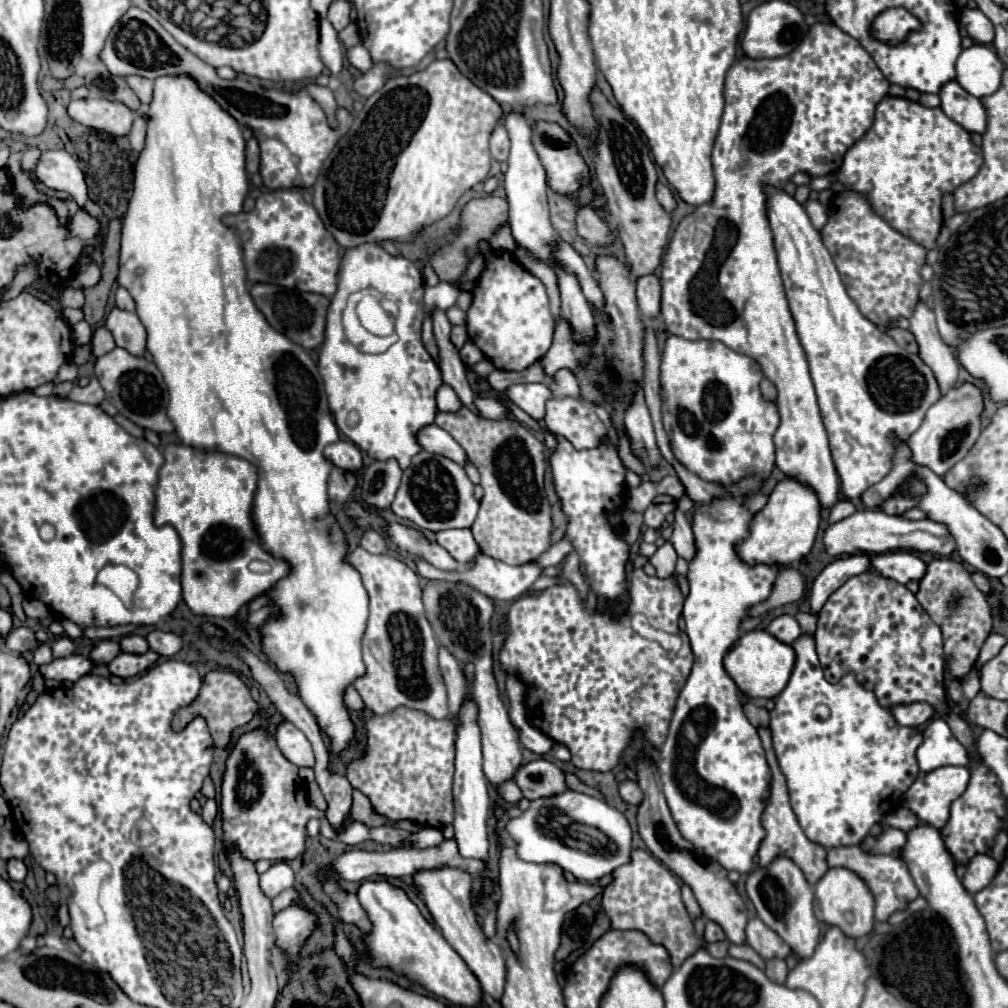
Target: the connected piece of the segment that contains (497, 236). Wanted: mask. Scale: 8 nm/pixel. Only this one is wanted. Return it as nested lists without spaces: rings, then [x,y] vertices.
[[[508,222],[502,224],[502,226],[498,226],[498,230],[496,230],[496,232],[492,234],[492,238],[490,238],[490,246],[492,246],[494,250],[498,250],[498,248],[514,250],[514,248],[516,248],[516,242],[514,242],[514,238],[512,238],[512,232],[510,232]]]

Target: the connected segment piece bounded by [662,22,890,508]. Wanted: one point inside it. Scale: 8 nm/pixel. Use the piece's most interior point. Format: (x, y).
(720, 281)

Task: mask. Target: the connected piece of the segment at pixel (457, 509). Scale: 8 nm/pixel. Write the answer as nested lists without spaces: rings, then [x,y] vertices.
[[[422,450],[404,470],[392,510],[398,516],[410,518],[422,532],[438,532],[448,528],[470,528],[478,514],[478,502],[474,498],[474,484],[462,466],[446,456]]]

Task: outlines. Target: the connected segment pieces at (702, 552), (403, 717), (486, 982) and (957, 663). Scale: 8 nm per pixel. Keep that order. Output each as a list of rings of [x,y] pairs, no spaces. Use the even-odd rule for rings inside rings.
[[[746,478],[740,484],[734,484],[728,488],[730,496],[718,498],[710,504],[696,508],[692,530],[696,536],[698,552],[696,552],[696,558],[690,562],[690,572],[688,572],[690,594],[684,602],[684,612],[682,612],[686,620],[686,634],[690,638],[692,652],[694,652],[694,668],[686,686],[682,688],[678,696],[668,738],[662,744],[660,760],[658,760],[658,772],[660,772],[664,796],[668,800],[672,818],[678,824],[678,830],[682,832],[682,836],[694,842],[698,850],[702,850],[708,858],[714,858],[726,870],[736,870],[740,874],[746,874],[752,870],[754,856],[760,848],[760,842],[766,836],[766,830],[760,818],[770,798],[772,774],[770,774],[766,754],[758,736],[758,728],[754,728],[744,716],[742,704],[738,700],[738,688],[734,680],[726,674],[722,666],[722,658],[732,648],[732,644],[740,638],[740,622],[748,616],[748,608],[758,602],[764,602],[770,596],[774,580],[778,576],[778,566],[768,566],[768,564],[748,566],[746,562],[736,560],[736,552],[734,552],[734,544],[746,538],[748,524],[752,520],[752,514],[742,506],[742,496],[748,492],[760,490],[760,486],[762,486],[760,478]]]
[[[398,708],[386,716],[366,714],[366,738],[368,752],[362,760],[348,764],[348,782],[366,794],[376,808],[376,812],[392,820],[412,820],[420,826],[442,828],[454,820],[454,800],[452,800],[452,774],[454,774],[454,740],[456,730],[450,718],[434,720],[420,710]]]
[[[434,870],[434,872],[418,872],[414,876],[414,882],[420,886],[420,894],[432,912],[438,928],[442,930],[448,944],[462,956],[462,960],[468,964],[468,968],[478,978],[484,992],[488,992],[494,1000],[504,992],[506,986],[506,964],[504,954],[500,952],[500,946],[494,944],[484,930],[478,926],[474,918],[474,910],[470,904],[470,890],[472,890],[472,876],[462,870]]]
[[[938,558],[928,564],[928,572],[920,580],[920,592],[916,594],[916,598],[920,606],[930,614],[932,622],[942,630],[950,678],[962,680],[976,662],[984,640],[992,632],[992,614],[986,596],[976,588],[968,570],[960,562]]]

